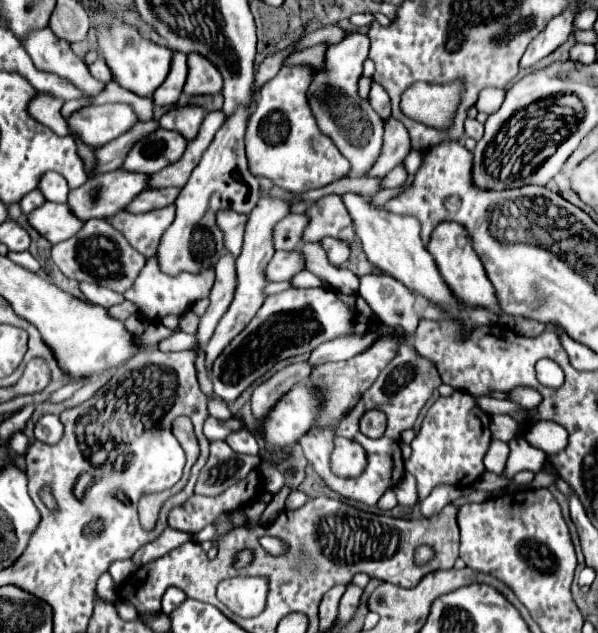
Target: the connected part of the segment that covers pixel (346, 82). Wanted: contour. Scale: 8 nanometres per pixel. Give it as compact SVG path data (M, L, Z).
M360 32L347 33L342 42L330 44L326 50L324 66L314 70L312 82L306 94L312 114L316 116L318 128L332 138L340 154L350 162L348 178L368 176L384 144L384 122L380 120L376 110L370 106L370 102L362 100L362 106L354 106L354 104L360 104L358 78L362 76L363 63L368 56L368 46L370 46L368 36Z

